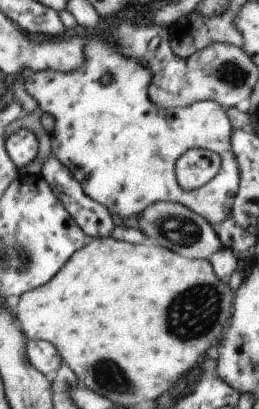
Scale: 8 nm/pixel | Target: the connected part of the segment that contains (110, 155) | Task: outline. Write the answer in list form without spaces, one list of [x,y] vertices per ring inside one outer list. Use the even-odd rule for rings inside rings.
[[[90,37],[86,47],[87,62],[84,66],[69,73],[52,72],[49,70],[30,73],[24,79],[24,86],[29,95],[31,95],[36,101],[40,110],[43,113],[51,115],[54,127],[52,131],[47,134],[50,137],[50,155],[55,158],[63,167],[66,167],[70,171],[70,174],[76,182],[80,185],[84,194],[93,201],[96,201],[99,205],[102,205],[117,221],[129,218],[138,219],[143,214],[143,210],[147,206],[151,206],[155,202],[169,202],[172,204],[179,204],[186,207],[189,211],[200,215],[210,226],[219,225],[230,214],[230,210],[233,204],[234,195],[236,195],[236,189],[238,189],[238,165],[236,165],[236,159],[234,159],[234,151],[230,149],[230,119],[226,115],[226,109],[222,108],[218,103],[211,100],[203,100],[200,102],[192,103],[188,106],[178,108],[158,108],[155,104],[152,104],[150,97],[147,96],[147,87],[150,83],[150,72],[135,60],[127,59],[127,55],[119,51],[119,48],[115,47],[115,44],[110,44],[105,41],[104,37]],[[103,75],[110,75],[110,83],[102,83]],[[192,148],[206,148],[210,149],[213,153],[216,153],[219,158],[219,171],[215,177],[212,177],[209,182],[196,190],[183,191],[182,187],[176,179],[175,163],[188,149]]]

